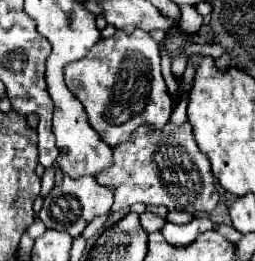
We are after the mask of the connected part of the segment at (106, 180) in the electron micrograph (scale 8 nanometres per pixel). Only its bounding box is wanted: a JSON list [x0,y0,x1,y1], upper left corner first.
[81,122,219,239]

